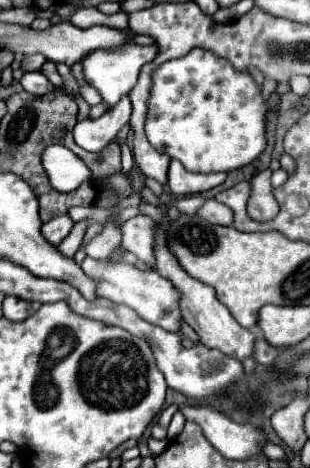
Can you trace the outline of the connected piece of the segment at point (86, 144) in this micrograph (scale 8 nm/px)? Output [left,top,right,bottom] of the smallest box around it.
[73,95,131,151]

